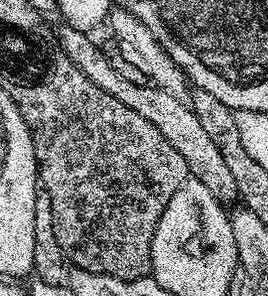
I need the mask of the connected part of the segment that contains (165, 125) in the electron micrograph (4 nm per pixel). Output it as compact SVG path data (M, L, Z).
M60 25L60 28L57 26L54 34L56 42L66 53L66 57L70 57L70 61L74 61L74 65L78 65L78 69L82 69L82 73L86 73L86 77L90 77L90 81L98 85L98 89L110 93L110 97L134 109L138 117L146 117L146 121L150 121L150 125L154 125L154 129L158 129L158 133L162 133L162 137L166 137L166 141L170 141L170 145L174 145L174 149L182 153L182 161L186 161L191 178L202 181L202 185L206 185L206 189L210 189L210 193L214 193L214 197L225 205L231 204L231 199L237 198L234 177L226 161L222 161L222 153L218 153L218 145L210 141L210 133L202 129L202 121L198 121L198 117L187 102L172 97L160 87L148 83L134 85L134 81L126 81L126 77L122 77L122 73L118 73L110 65L105 48L96 47L91 34L67 25Z

